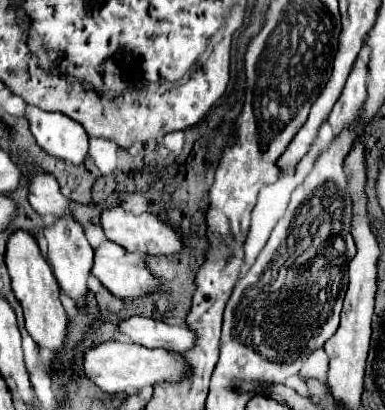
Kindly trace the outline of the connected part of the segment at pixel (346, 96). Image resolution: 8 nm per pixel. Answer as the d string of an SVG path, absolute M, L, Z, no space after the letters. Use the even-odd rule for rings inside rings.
M358 58L352 66L352 72L346 80L346 86L334 104L334 110L330 112L330 126L334 128L334 134L342 132L346 126L356 124L360 118L360 104L366 96L366 76L368 76L368 64L366 60Z

